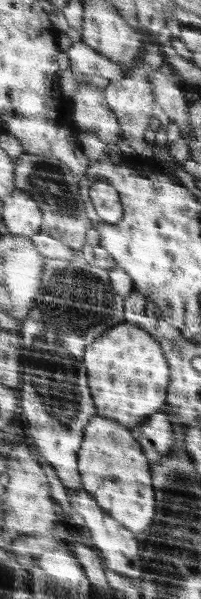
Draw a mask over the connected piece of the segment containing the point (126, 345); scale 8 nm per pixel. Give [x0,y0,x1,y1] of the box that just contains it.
[85,322,172,429]

